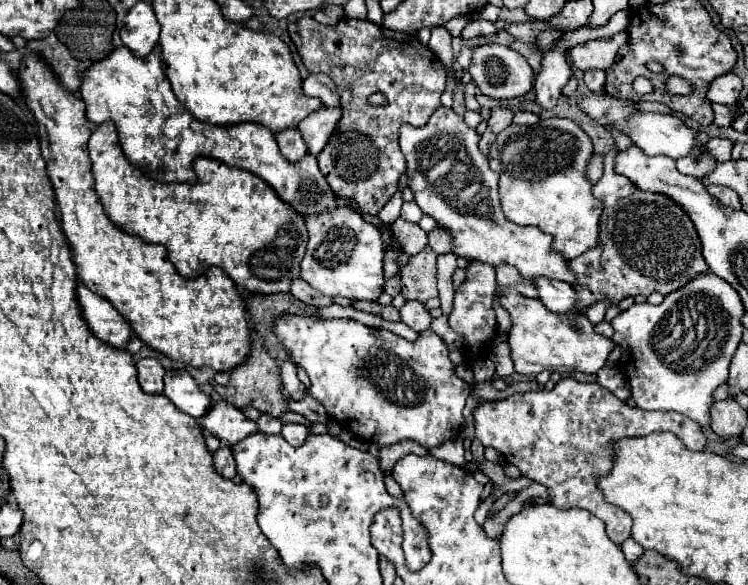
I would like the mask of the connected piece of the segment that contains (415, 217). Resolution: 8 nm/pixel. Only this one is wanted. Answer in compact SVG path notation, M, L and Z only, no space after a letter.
M402 203L402 213L400 217L410 223L418 223L422 217L422 211L416 207L416 203Z

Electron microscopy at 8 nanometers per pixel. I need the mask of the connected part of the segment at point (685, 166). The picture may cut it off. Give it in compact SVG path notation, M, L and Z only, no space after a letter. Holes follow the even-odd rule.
M696 133L696 143L692 153L688 153L686 157L678 159L678 171L684 175L692 175L698 179L704 179L706 175L710 175L716 167L716 159L710 155L708 151L708 135L706 133ZM702 147L702 149L700 149Z

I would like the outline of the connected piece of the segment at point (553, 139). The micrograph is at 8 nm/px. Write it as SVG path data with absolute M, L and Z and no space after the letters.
M540 119L530 127L512 123L500 135L496 135L496 143L492 143L488 151L490 169L500 175L498 191L506 219L516 225L534 225L544 233L552 235L552 249L560 253L564 259L574 259L584 251L596 247L598 243L602 203L592 195L592 183L586 179L584 173L590 157L592 141L572 119Z

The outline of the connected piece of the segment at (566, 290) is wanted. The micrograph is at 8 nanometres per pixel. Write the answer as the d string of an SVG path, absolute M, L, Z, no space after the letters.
M534 277L532 283L538 289L538 299L552 313L574 311L572 303L576 303L576 291L572 291L570 283L554 281L554 279L546 279L546 277Z

